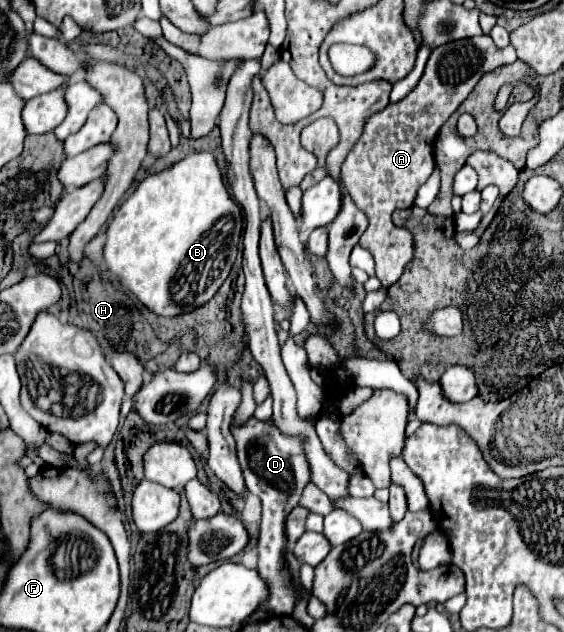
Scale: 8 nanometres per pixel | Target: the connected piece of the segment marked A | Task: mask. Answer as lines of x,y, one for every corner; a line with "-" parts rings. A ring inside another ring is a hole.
486,34
434,48
412,96
370,116
360,140
352,146
352,152
348,152
344,166
340,166
344,188
370,220
360,238
360,246
372,254
376,277
386,289
402,276
402,270
408,260
412,260
414,252
412,232
408,228
398,228
392,222
392,214
394,210
408,210
414,206
418,188
435,168
433,150
438,130
486,72
504,66
504,50
506,48
498,48

